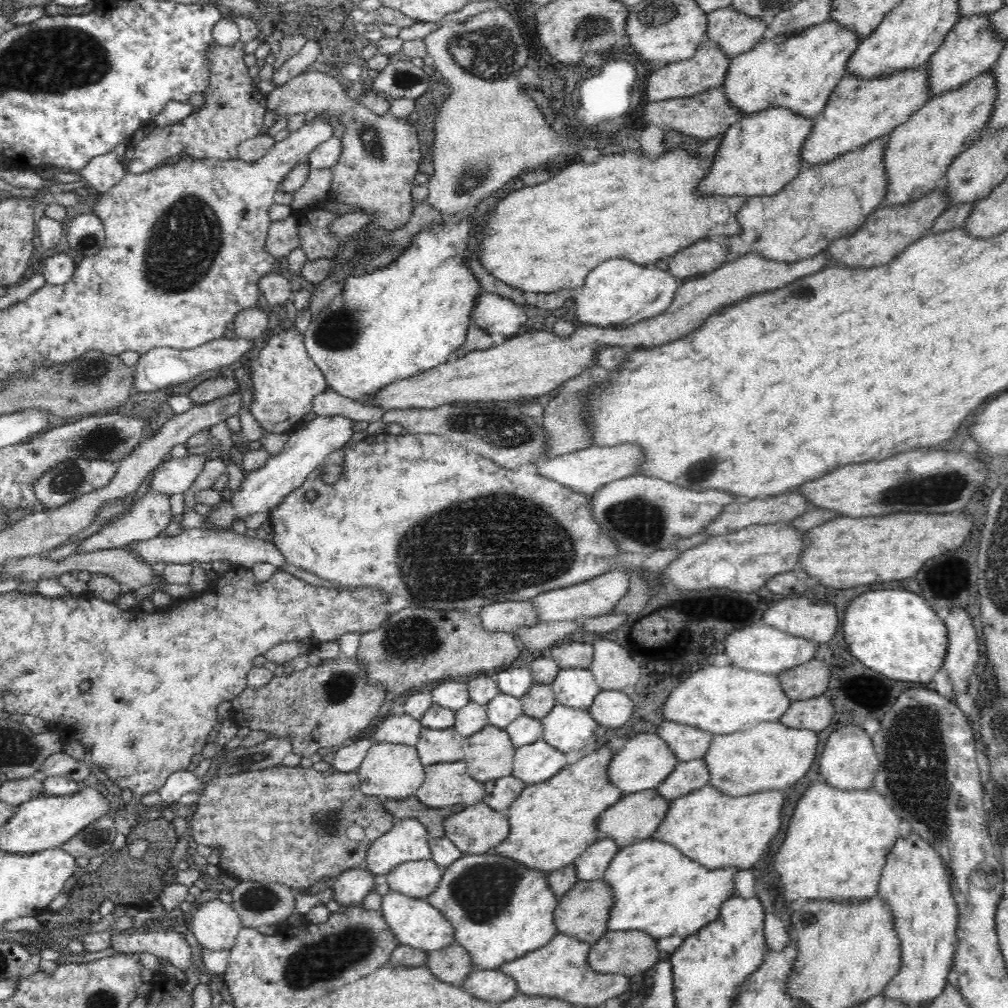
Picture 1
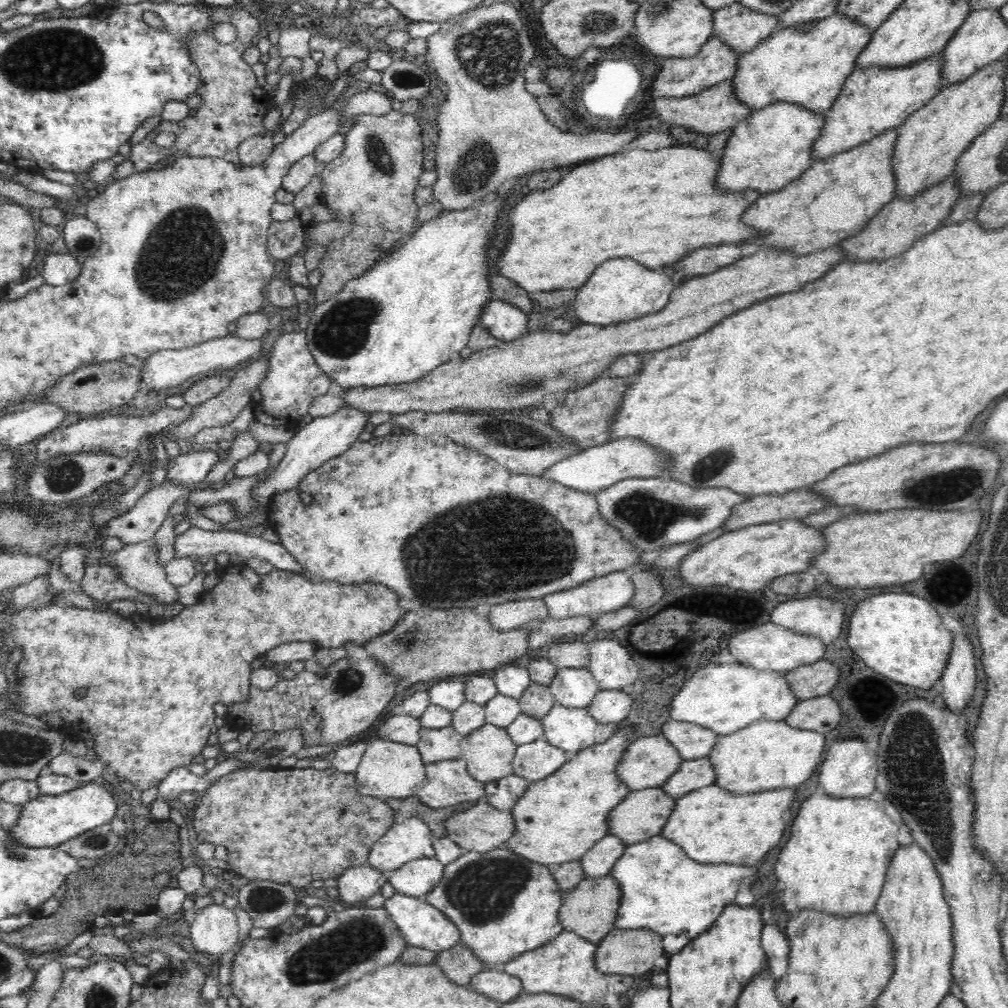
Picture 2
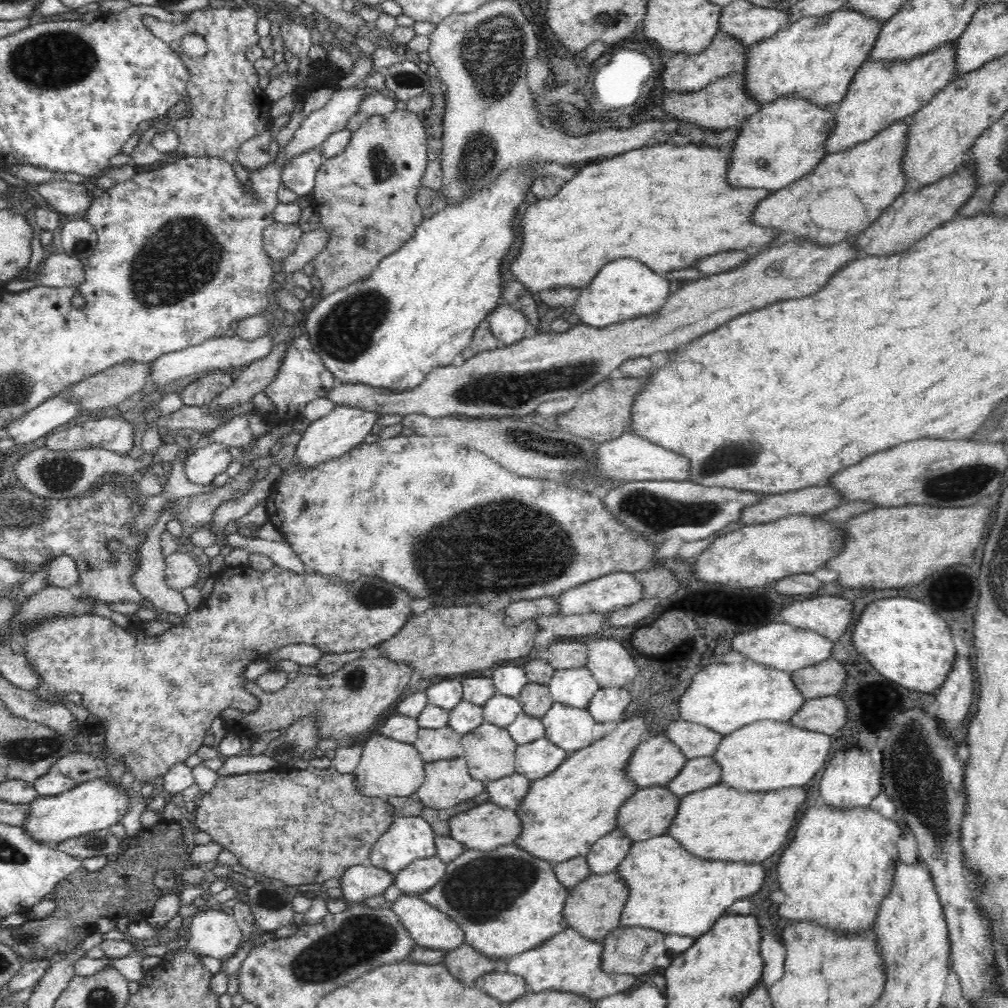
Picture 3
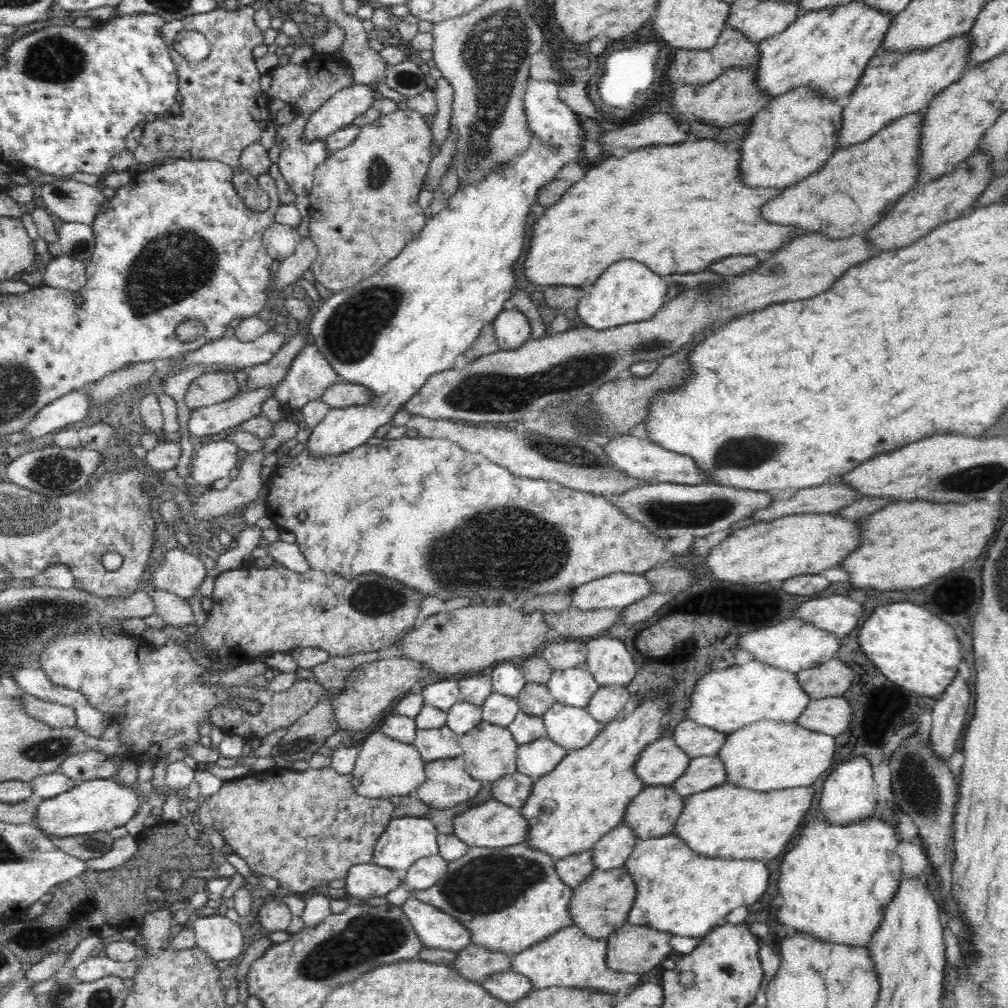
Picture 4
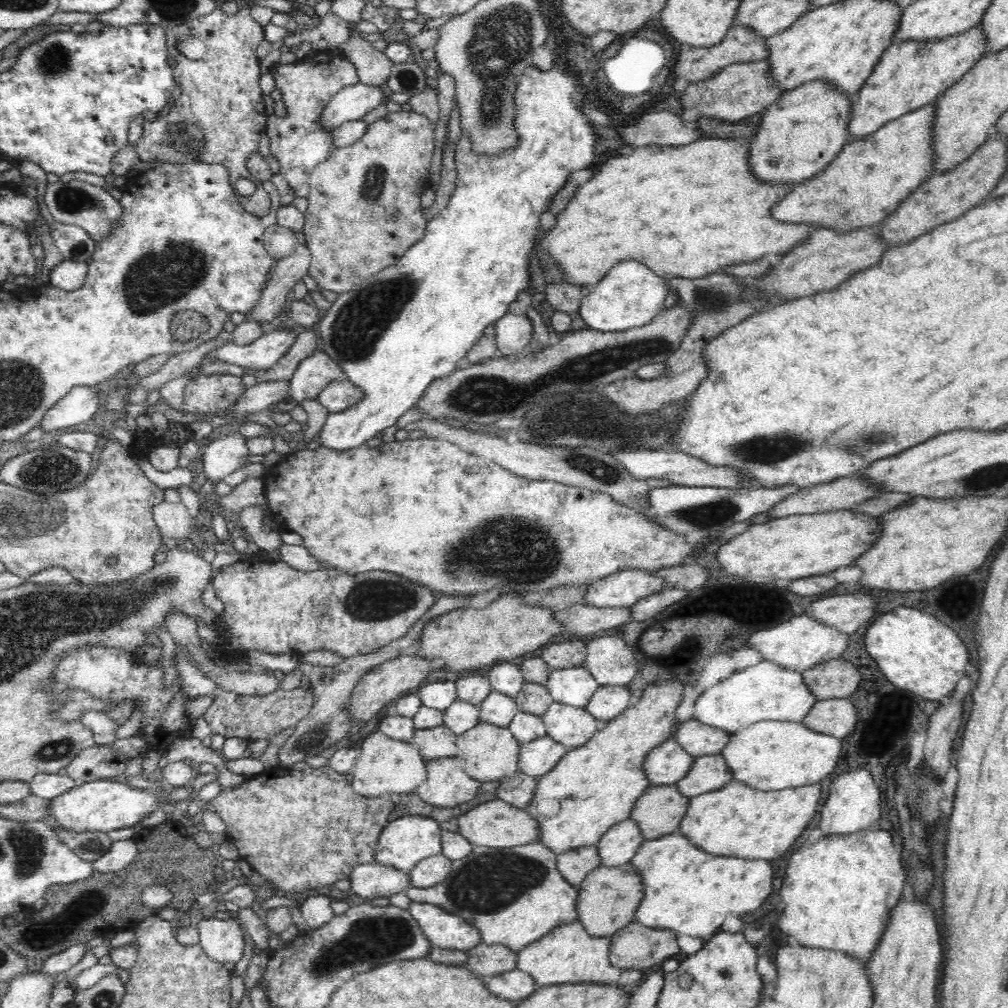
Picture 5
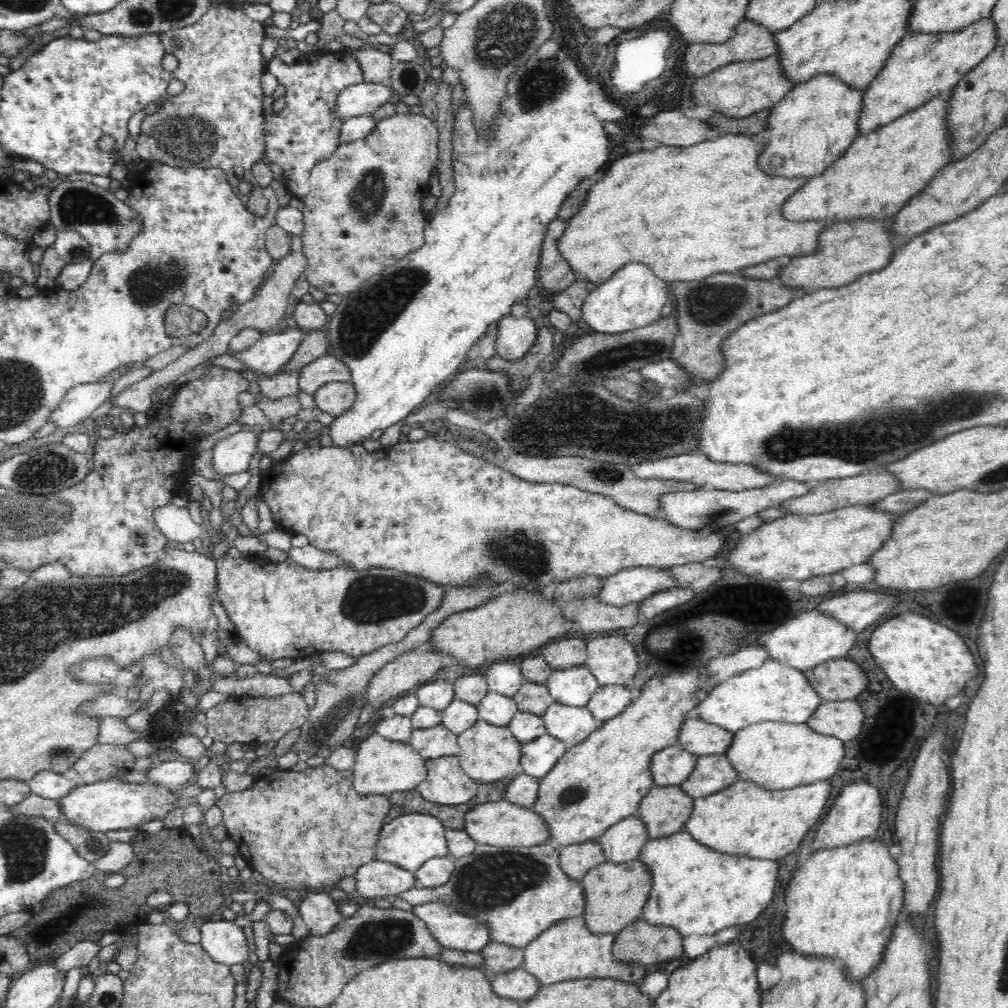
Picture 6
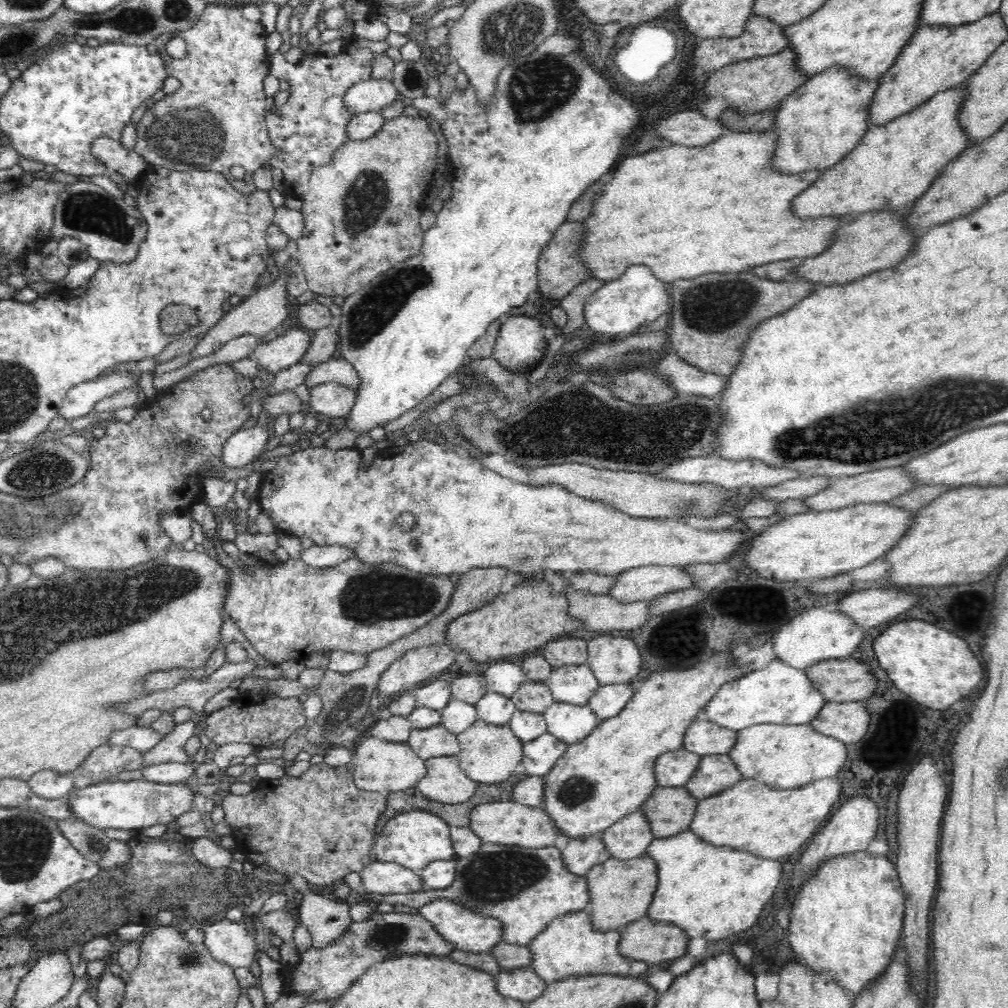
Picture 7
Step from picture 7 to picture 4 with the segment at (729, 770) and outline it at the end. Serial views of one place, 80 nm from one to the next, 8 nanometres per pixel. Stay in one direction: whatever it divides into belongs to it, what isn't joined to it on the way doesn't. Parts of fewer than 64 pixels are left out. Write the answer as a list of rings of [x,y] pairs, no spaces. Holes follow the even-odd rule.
[[[717,755],[694,757],[682,776],[670,786],[684,798],[727,782],[726,769]]]

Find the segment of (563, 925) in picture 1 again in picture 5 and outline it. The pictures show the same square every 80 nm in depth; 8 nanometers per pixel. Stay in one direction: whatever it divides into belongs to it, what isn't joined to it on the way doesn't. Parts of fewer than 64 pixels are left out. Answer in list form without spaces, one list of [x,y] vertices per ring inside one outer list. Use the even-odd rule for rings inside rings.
[[[626,862],[621,866],[600,866],[586,875],[579,885],[577,920],[591,935],[611,936],[633,921],[638,905],[645,896],[645,885],[640,873],[632,863]]]

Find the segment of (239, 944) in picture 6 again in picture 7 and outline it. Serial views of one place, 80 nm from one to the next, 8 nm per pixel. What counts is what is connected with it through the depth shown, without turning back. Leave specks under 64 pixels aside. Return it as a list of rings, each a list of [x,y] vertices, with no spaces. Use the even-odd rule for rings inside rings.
[[[224,918],[209,925],[204,923],[201,925],[205,932],[203,943],[218,962],[225,962],[228,966],[232,966],[235,969],[238,967],[250,967],[252,961],[258,958],[256,937],[252,936],[243,921],[234,922]]]

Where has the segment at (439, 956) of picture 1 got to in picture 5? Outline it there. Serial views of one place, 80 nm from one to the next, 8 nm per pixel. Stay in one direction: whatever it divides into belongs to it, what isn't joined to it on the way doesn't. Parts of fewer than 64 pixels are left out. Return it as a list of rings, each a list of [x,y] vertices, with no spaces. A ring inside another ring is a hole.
[[[481,943],[476,948],[465,951],[465,954],[467,959],[464,965],[473,974],[485,979],[517,968],[517,951],[502,944]]]

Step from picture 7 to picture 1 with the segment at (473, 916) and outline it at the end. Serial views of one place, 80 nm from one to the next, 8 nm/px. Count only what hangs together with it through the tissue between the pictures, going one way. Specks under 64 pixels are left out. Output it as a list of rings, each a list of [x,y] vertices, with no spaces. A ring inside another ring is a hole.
[[[390,890],[381,898],[381,909],[390,930],[396,935],[401,945],[435,951],[452,945],[456,940],[453,923],[434,908],[427,899],[409,897],[401,892]]]

